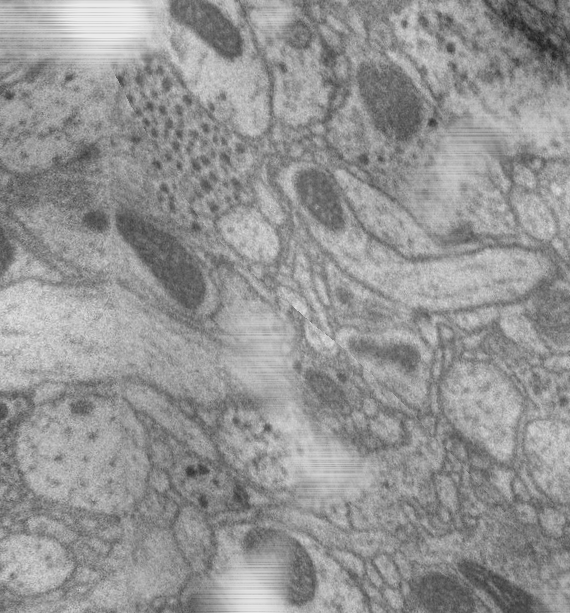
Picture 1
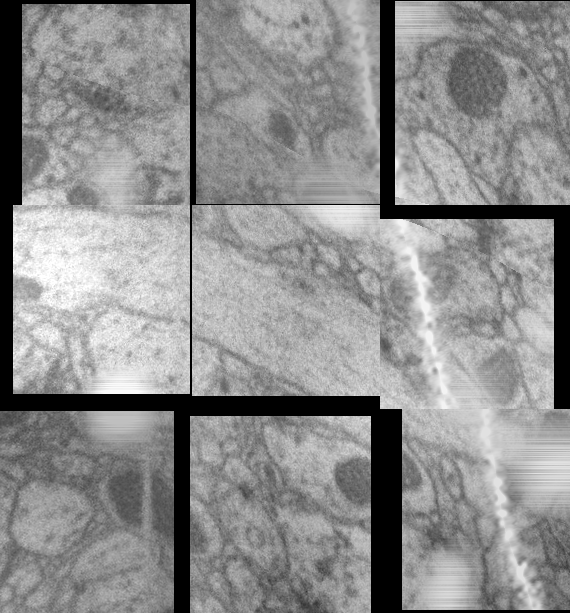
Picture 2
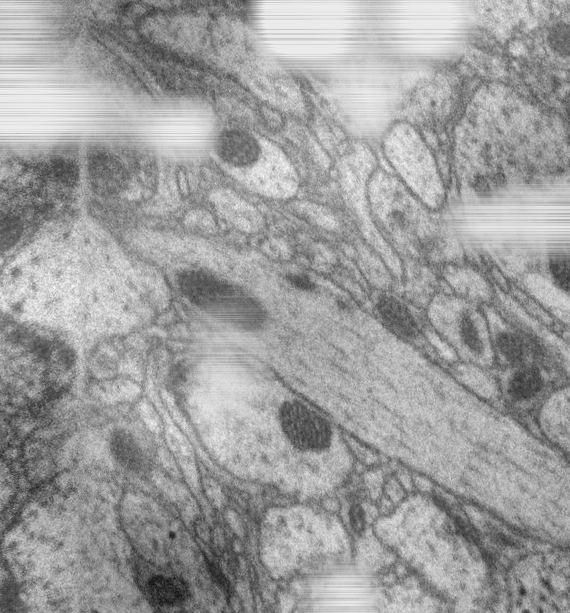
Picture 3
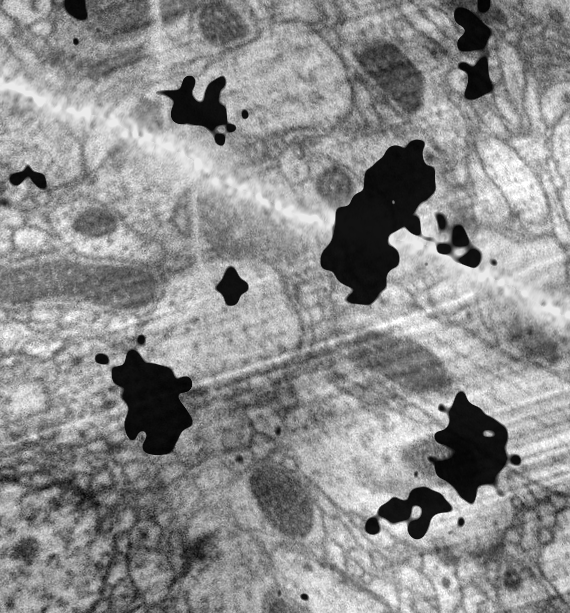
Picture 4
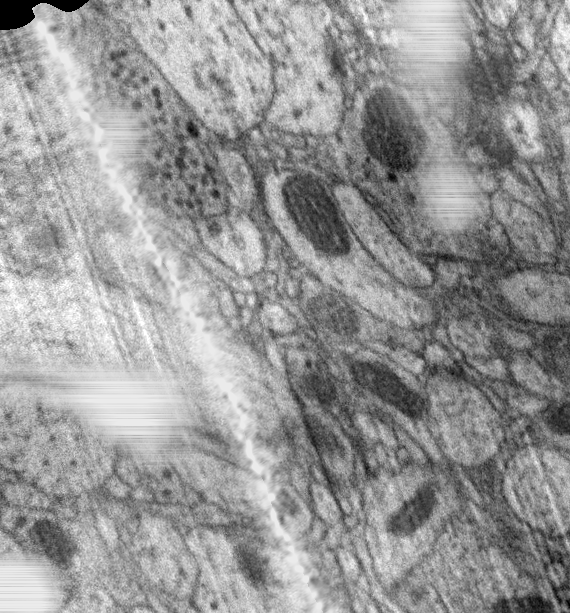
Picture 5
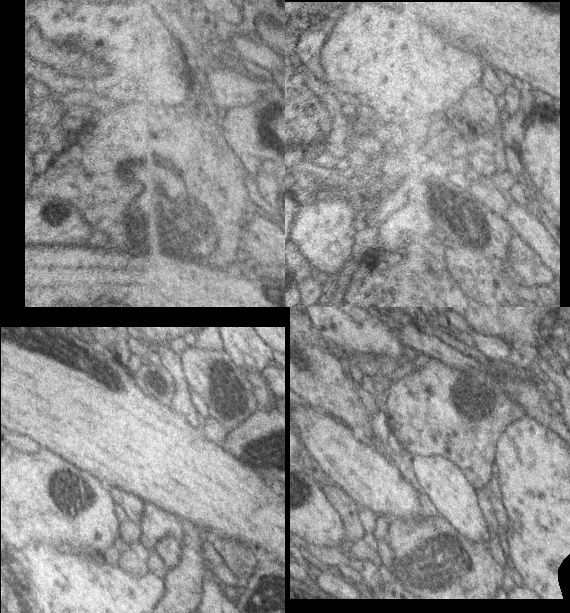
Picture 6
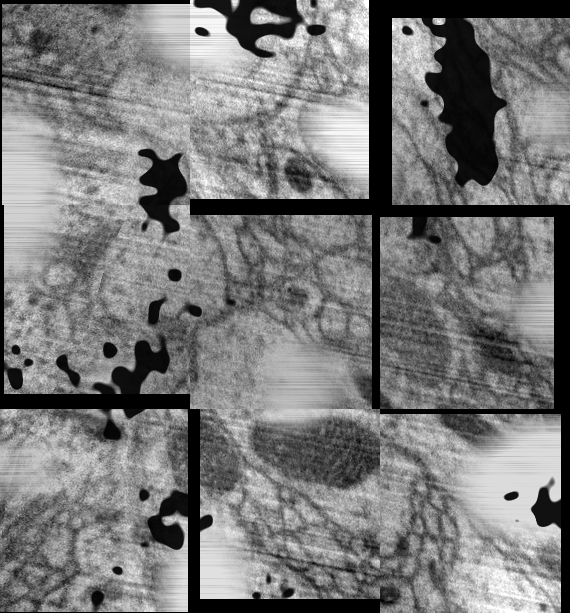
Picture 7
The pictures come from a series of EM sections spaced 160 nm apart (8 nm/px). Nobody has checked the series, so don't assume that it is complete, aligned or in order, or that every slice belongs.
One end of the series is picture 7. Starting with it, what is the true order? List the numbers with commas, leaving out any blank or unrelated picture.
7, 4, 3, 6, 2, 5, 1

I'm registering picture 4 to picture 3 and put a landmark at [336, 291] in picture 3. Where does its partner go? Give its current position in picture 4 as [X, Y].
[461, 322]

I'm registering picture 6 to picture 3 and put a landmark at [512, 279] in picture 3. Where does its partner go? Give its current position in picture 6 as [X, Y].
[279, 336]

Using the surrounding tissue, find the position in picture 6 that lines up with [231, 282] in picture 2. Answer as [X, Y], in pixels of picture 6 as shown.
[222, 297]

